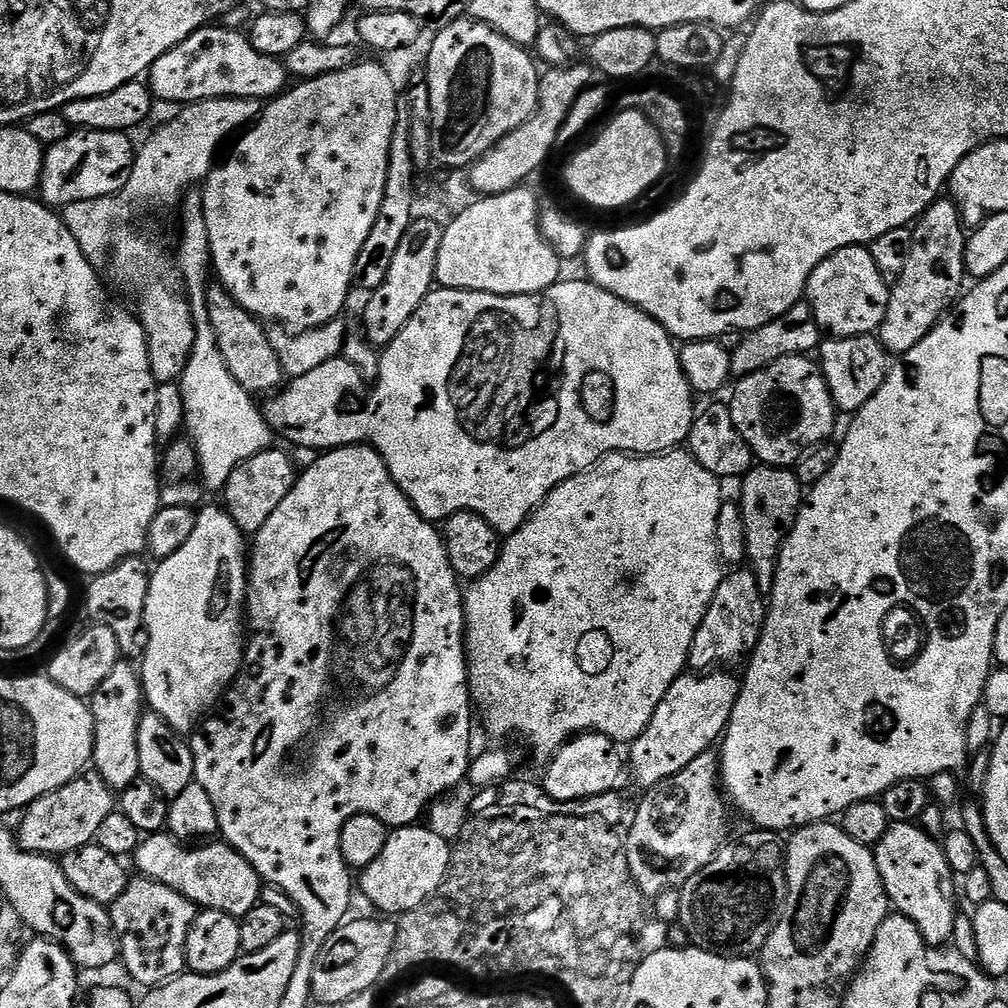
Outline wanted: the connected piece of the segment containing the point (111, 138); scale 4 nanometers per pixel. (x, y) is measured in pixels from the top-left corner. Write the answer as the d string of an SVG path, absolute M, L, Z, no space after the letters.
M72 130L62 142L51 145L44 153L44 170L38 196L43 203L63 210L70 202L86 202L122 191L136 161L137 145L123 132Z

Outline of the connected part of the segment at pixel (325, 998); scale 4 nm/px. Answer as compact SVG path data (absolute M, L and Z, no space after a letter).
M380 918L384 920L352 920L340 925L326 938L322 950L318 954L318 962L314 962L314 978L312 979L313 1001L335 1006L338 1002L346 1002L346 998L354 998L354 994L375 989L376 983L381 983L384 975L384 967L394 950L396 941L397 921L392 918Z

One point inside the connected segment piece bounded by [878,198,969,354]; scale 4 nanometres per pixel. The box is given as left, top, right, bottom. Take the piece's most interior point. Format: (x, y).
(933, 282)

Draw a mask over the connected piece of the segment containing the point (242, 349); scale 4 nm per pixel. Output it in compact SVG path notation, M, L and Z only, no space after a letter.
M219 282L209 283L208 313L210 326L214 326L214 334L218 337L218 350L222 350L222 358L226 358L226 370L234 374L238 386L253 394L275 393L285 383L286 377L274 346L270 346L265 325L251 316Z

